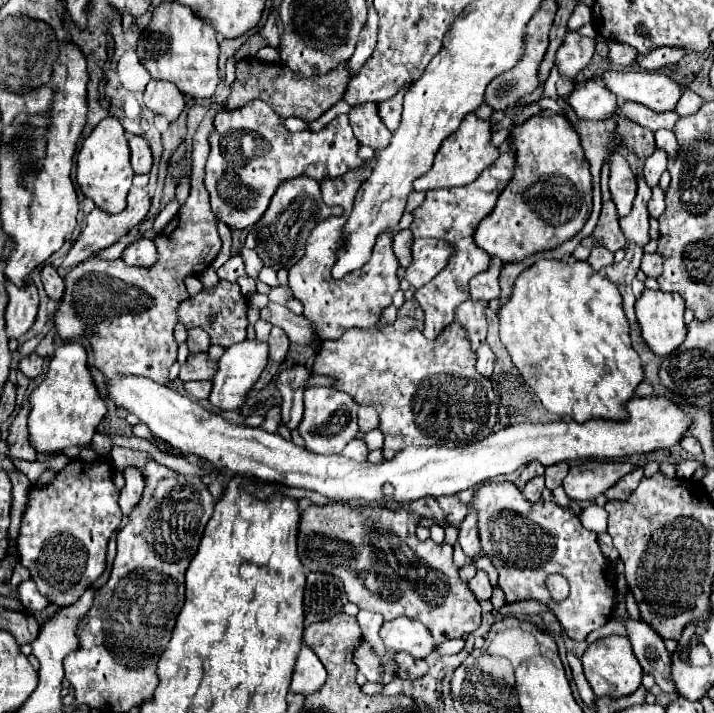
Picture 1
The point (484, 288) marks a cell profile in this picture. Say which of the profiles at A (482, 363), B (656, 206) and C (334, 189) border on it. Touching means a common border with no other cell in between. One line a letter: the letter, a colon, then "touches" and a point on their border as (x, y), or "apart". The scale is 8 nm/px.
A: apart
B: apart
C: apart

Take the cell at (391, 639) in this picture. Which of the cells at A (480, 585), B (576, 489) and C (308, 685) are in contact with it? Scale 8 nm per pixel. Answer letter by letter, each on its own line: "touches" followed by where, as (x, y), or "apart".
A: apart
B: apart
C: apart

